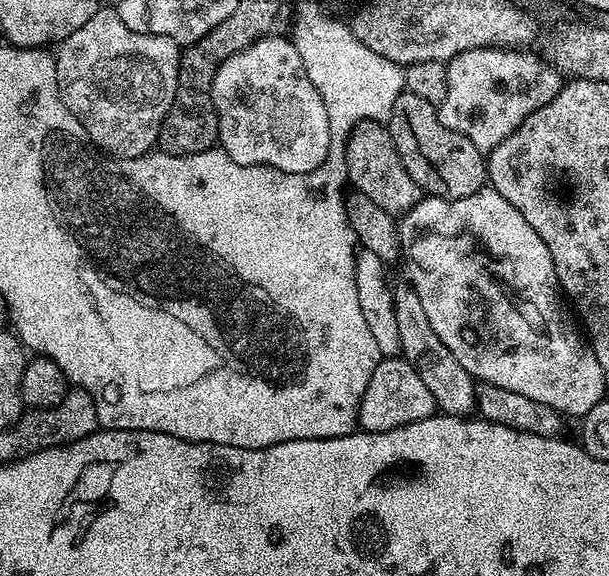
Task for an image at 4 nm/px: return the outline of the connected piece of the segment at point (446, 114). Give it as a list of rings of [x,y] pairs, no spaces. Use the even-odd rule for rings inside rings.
[[[484,48],[464,51],[445,63],[448,95],[437,106],[444,127],[464,135],[483,151],[495,149],[532,111],[544,107],[564,84],[554,65],[541,61],[525,48]]]

